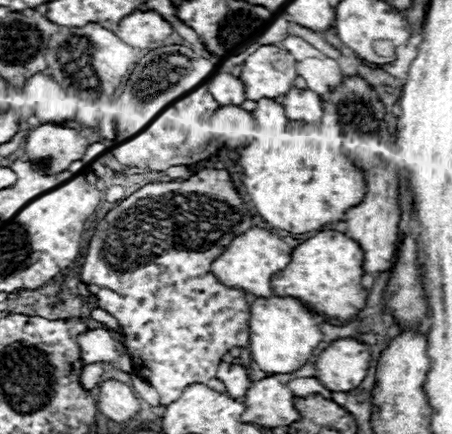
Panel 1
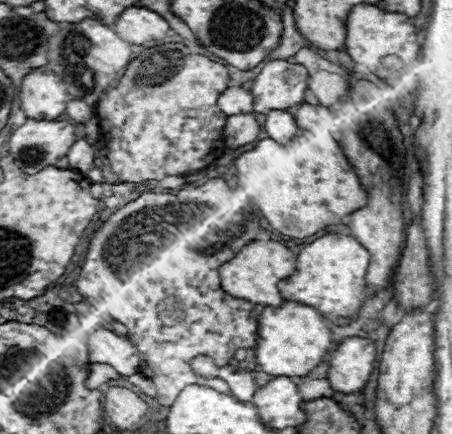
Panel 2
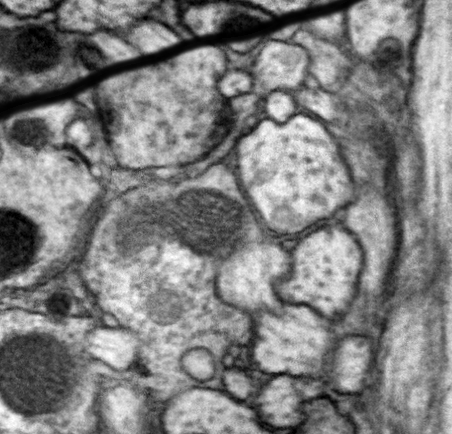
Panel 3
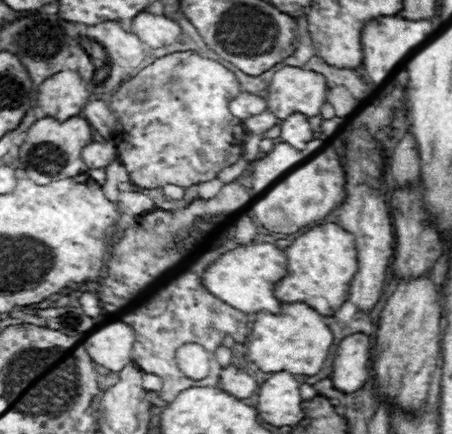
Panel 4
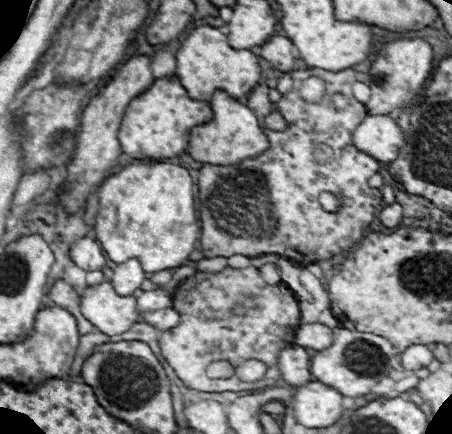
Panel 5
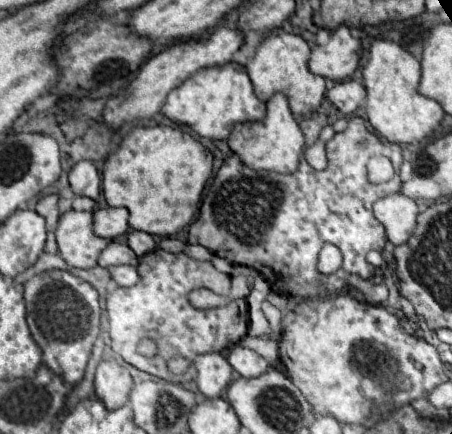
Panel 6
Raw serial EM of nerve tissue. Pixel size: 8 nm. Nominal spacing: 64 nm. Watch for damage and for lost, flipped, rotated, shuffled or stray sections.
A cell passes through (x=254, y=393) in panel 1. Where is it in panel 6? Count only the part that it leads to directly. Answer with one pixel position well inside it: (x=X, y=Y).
(x=337, y=58)

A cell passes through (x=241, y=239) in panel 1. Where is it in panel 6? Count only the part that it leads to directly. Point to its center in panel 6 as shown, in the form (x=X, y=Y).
(x=275, y=142)

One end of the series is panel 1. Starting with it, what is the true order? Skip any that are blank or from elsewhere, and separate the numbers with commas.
1, 2, 3, 4, 5, 6

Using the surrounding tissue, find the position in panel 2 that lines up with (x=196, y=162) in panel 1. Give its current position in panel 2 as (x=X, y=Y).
(x=191, y=170)

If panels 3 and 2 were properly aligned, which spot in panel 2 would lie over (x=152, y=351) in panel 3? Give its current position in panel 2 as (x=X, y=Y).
(x=159, y=355)

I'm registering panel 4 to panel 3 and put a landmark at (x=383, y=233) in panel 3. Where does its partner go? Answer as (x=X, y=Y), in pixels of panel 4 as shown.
(x=379, y=232)

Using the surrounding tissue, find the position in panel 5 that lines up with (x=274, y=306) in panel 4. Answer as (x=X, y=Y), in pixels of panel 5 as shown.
(x=219, y=106)

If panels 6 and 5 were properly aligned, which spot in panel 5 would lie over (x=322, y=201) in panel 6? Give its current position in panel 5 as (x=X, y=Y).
(x=302, y=157)

